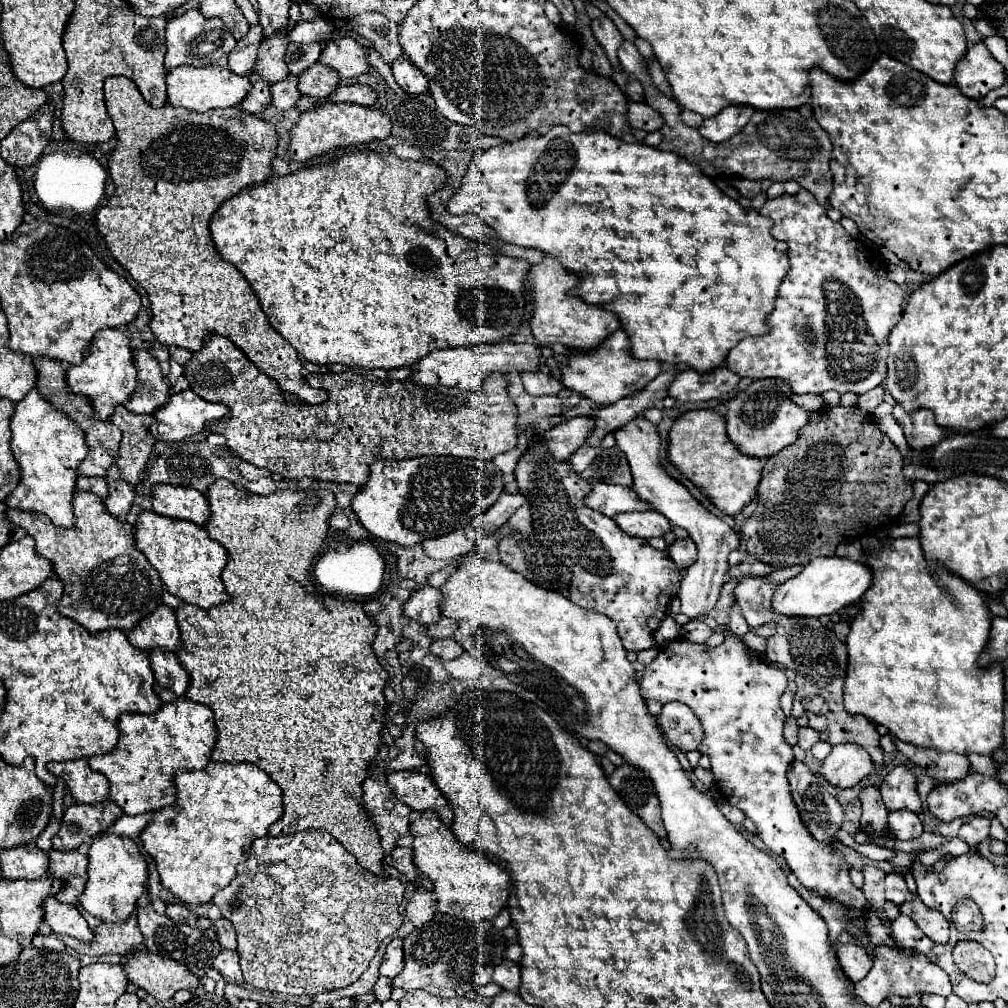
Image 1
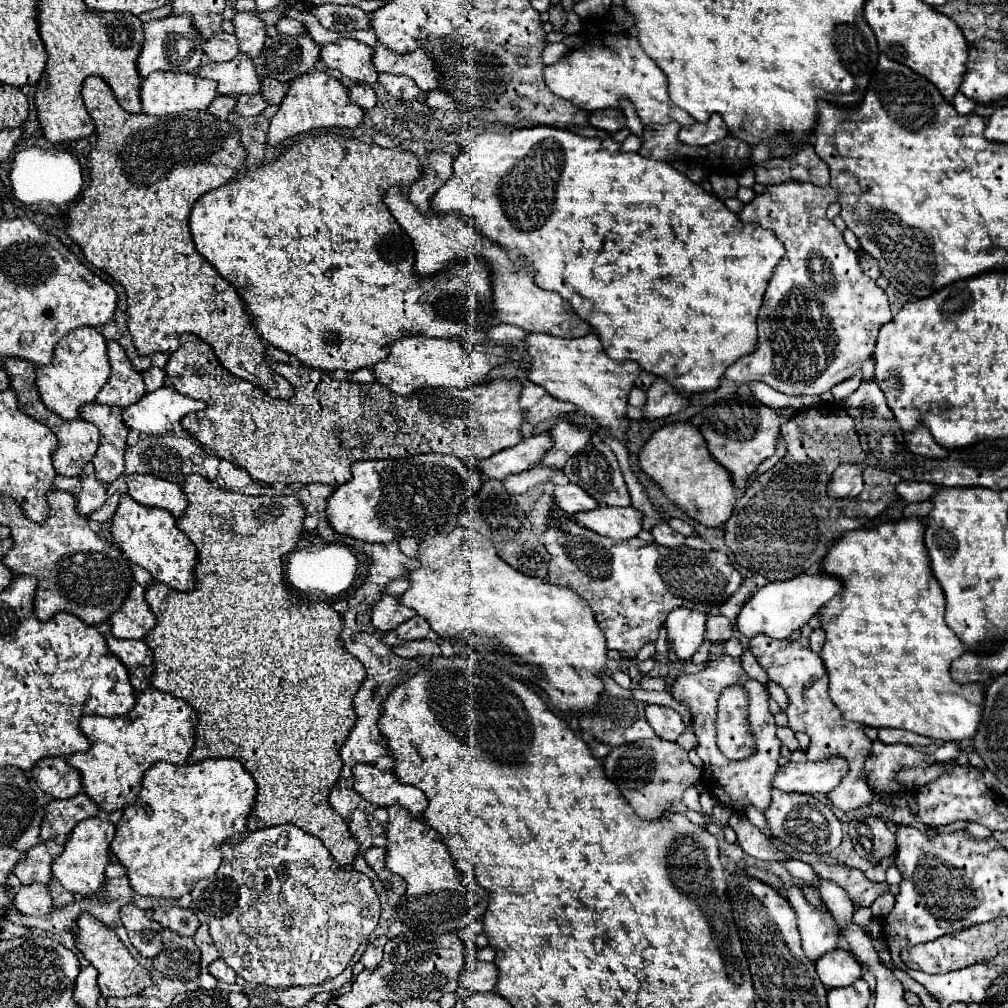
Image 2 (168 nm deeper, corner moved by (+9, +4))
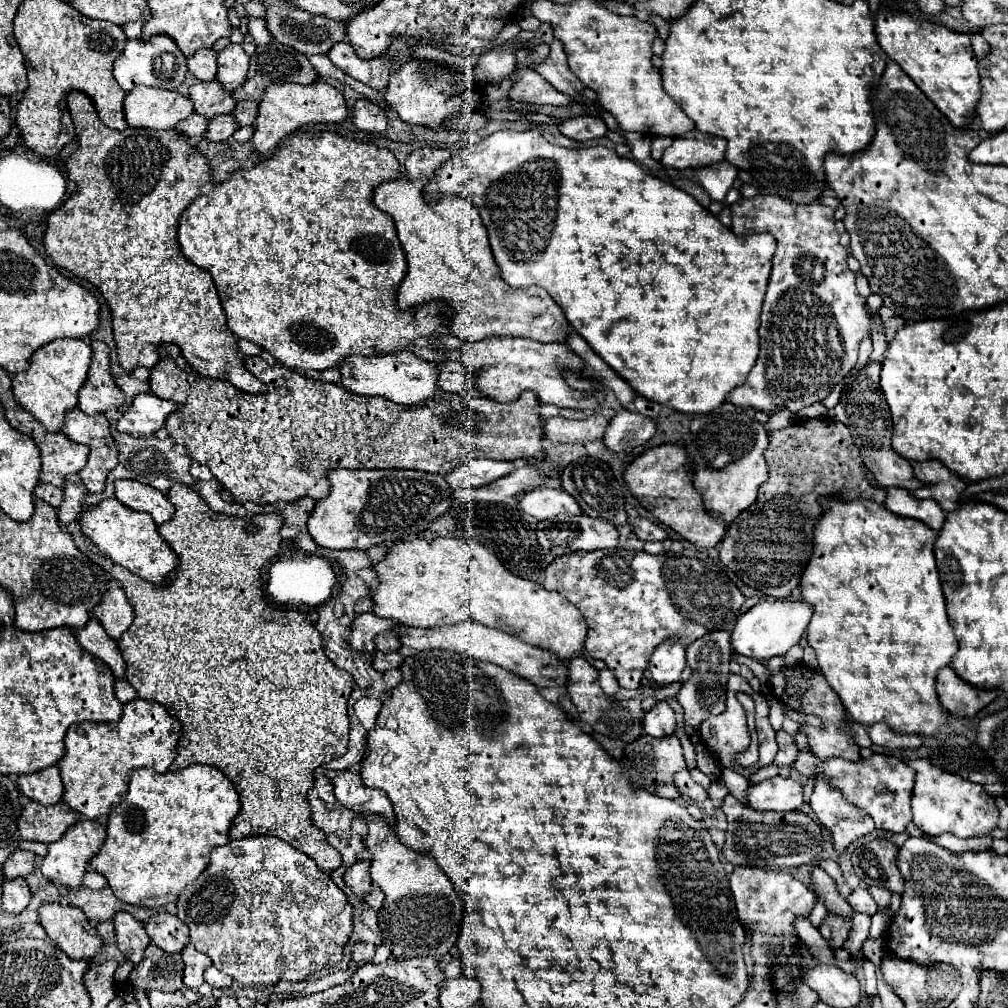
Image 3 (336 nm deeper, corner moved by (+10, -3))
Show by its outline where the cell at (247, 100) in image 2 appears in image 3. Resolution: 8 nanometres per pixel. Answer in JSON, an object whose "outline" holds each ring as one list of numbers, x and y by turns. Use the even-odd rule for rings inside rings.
{"outline":[[221,115,221,117,215,117,213,121,209,121,207,125,207,131,205,131,205,139,207,141,225,141,229,139,233,133,237,131,237,125,233,121,231,115]]}

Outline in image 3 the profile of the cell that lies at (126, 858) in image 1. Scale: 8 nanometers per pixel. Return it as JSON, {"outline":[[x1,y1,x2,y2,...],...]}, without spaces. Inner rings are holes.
{"outline":[[79,819,75,825,65,831,65,835,53,843,47,845,47,855,41,861,41,873,55,885,65,885,65,887,81,887,85,867,89,865,91,857,97,853,97,849,103,845,105,839,105,825,99,821,91,819]]}

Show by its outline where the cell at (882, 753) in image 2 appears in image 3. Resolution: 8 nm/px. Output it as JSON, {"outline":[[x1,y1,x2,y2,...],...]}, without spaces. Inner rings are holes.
{"outline":[[807,747,807,749,799,751,799,757,795,761,795,769,803,777,815,779,817,775,823,775,825,781,829,781,829,785,839,789,851,805,857,805,863,813,867,813,875,821,877,829,883,829,889,833,903,833,905,827,911,823,909,801,911,801,911,793,913,793,915,771,897,757,873,753,871,757,861,759,859,763,837,759,837,757,821,761]]}

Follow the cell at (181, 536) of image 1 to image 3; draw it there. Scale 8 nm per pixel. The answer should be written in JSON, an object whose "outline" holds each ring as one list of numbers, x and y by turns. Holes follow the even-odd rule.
{"outline":[[103,499,101,503,87,507,79,521,83,535,87,535,101,553,149,583,161,583,177,567,177,555,157,533,157,525,151,521,149,513,131,511,117,499]]}

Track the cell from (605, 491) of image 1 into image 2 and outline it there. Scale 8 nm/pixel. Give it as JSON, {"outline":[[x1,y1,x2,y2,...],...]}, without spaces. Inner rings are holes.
{"outline":[[576,484,554,486,552,500,558,504,560,510,564,510,568,514,576,514,582,510,594,510,598,506,598,502]]}

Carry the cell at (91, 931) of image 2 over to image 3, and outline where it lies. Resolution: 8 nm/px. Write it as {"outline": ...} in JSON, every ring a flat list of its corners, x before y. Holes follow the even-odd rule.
{"outline":[[67,903,41,905,39,925,71,959,91,959,103,945,103,939,85,913]]}

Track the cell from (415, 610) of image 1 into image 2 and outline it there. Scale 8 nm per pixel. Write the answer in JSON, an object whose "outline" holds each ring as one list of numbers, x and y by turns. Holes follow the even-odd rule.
{"outline":[[384,594,380,598,380,602,374,606,372,610,372,624,382,630,382,632,388,632,388,630,394,630,394,626,400,626,402,622,414,618,414,610,402,606,398,602,398,596,390,596,390,594]]}

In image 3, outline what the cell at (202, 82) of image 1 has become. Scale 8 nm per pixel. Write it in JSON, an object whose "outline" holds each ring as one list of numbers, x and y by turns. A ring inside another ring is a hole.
{"outline":[[137,87,125,95,123,113,129,127,141,129,173,129,189,117,193,103,177,91,155,87]]}

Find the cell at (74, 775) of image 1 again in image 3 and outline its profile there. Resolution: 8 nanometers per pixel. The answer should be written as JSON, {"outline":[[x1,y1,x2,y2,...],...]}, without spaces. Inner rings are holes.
{"outline":[[55,765,31,775,19,775,17,785,25,797,41,805,55,805,63,797,63,783]]}

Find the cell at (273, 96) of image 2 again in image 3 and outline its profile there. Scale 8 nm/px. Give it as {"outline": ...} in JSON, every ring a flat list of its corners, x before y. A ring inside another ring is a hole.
{"outline":[[243,101,239,105,235,105,233,113,231,113,237,121,237,127,245,127,245,125,253,125,255,117,257,117,257,103,255,101]]}

